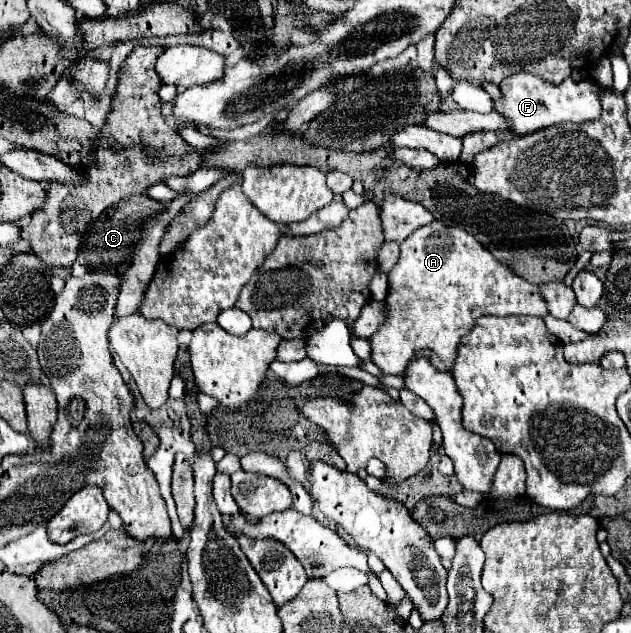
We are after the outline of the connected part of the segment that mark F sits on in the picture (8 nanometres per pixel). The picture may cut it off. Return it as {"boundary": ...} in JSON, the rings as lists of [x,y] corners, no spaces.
{"boundary":[[[520,72],[512,74],[500,84],[502,90],[502,100],[494,102],[494,110],[504,114],[512,122],[512,132],[514,134],[526,134],[542,128],[550,128],[556,124],[572,122],[572,124],[582,124],[598,118],[602,114],[602,92],[614,90],[614,88],[604,88],[598,82],[592,82],[590,78],[584,78],[580,82],[574,82],[572,78],[566,78],[562,84],[550,84],[540,80],[538,76]]]}

